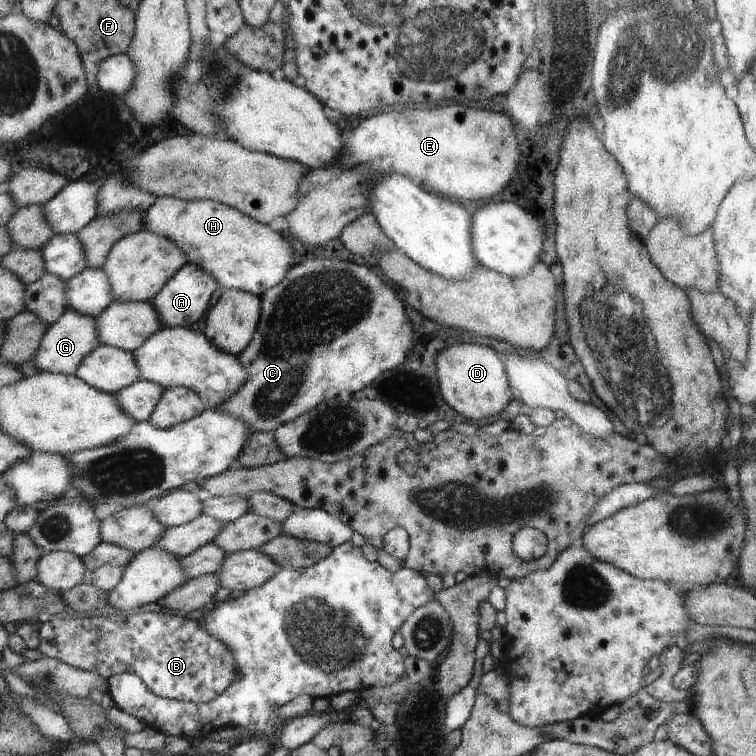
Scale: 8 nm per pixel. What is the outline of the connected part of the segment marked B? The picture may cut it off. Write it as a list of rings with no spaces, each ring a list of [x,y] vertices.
[[[158,608],[150,612],[136,612],[131,616],[117,615],[111,611],[85,614],[69,610],[42,624],[41,641],[38,650],[45,657],[62,660],[84,671],[98,672],[108,680],[121,673],[138,674],[156,695],[176,701],[208,703],[220,697],[236,677],[236,666],[232,654],[228,652],[229,646],[220,642],[220,638],[208,634],[201,620],[189,619],[180,613],[170,616],[166,612],[158,612]]]

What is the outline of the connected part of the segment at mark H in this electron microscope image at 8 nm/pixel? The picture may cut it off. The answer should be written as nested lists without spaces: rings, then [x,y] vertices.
[[[160,198],[147,212],[148,229],[172,238],[188,254],[190,264],[202,266],[225,290],[242,290],[261,297],[279,285],[289,273],[288,266],[292,266],[292,248],[278,232],[224,203]]]

